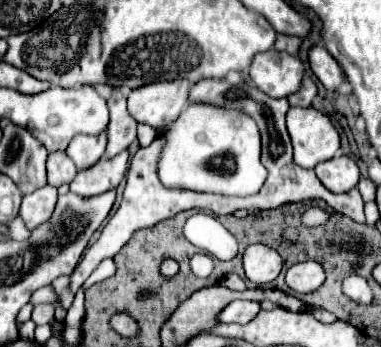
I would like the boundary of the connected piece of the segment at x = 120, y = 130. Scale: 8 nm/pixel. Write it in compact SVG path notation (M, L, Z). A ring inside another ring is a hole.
M113 87L111 95L107 99L109 105L109 113L111 113L111 121L109 121L109 143L107 143L107 151L105 157L113 157L115 153L121 153L123 149L127 149L133 139L137 139L137 131L135 131L135 119L129 115L127 111L127 99L121 93L121 87Z

